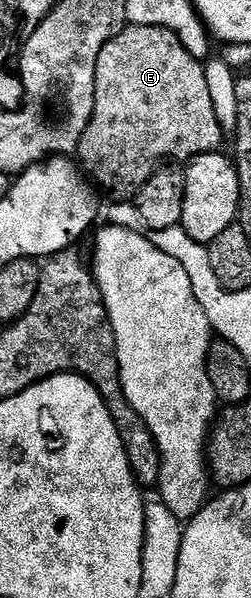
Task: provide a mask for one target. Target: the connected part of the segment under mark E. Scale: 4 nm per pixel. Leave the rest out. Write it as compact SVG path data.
M137 24L126 26L105 43L97 59L95 110L89 123L84 125L82 132L85 133L77 144L76 159L86 177L104 195L106 192L117 200L136 197L141 187L154 179L156 172L153 171L160 160L185 162L222 147L221 124L216 111L202 61L192 57L170 31Z

